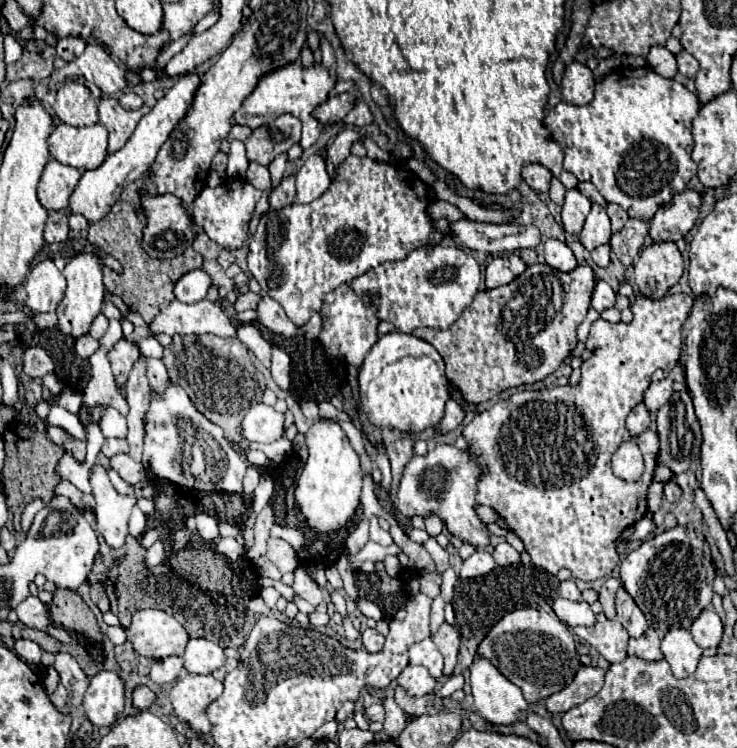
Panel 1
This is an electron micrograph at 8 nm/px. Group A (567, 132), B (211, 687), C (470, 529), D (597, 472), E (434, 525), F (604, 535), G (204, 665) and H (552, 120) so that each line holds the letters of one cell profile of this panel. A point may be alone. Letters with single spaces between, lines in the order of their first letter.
A H
B
C
D F
E
G

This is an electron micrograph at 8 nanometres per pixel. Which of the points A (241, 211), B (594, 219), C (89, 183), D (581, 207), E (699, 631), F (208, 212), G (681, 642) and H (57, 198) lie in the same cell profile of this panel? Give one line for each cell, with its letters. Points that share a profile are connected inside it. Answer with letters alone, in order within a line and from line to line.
A F
B
C
D
E
G
H

